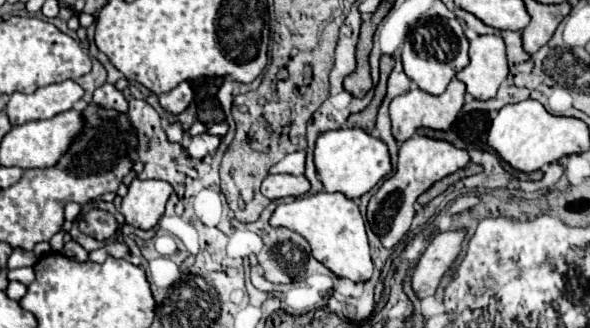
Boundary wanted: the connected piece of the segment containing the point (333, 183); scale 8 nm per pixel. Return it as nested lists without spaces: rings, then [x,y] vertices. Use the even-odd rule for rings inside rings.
[[[339,128],[319,134],[315,142],[315,168],[327,192],[341,192],[349,200],[359,200],[391,172],[391,162],[387,146],[379,138],[369,136],[361,128]]]

